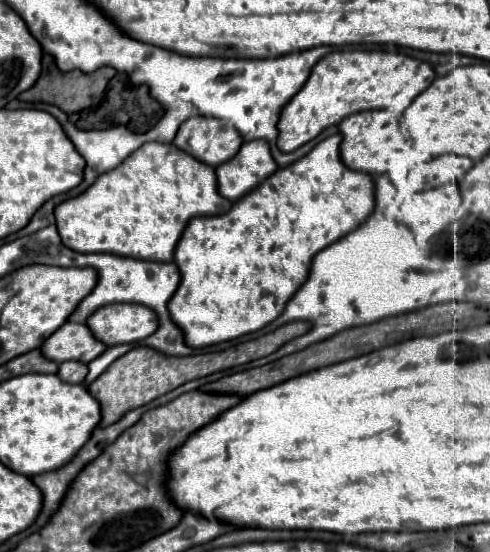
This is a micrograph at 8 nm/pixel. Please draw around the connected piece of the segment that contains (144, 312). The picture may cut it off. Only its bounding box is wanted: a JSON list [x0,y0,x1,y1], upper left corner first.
[86,304,156,346]

